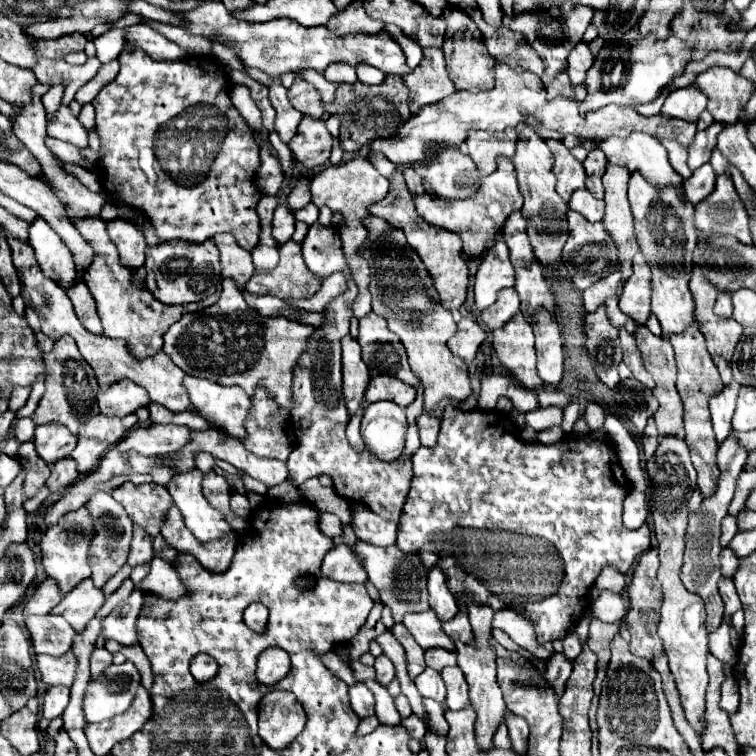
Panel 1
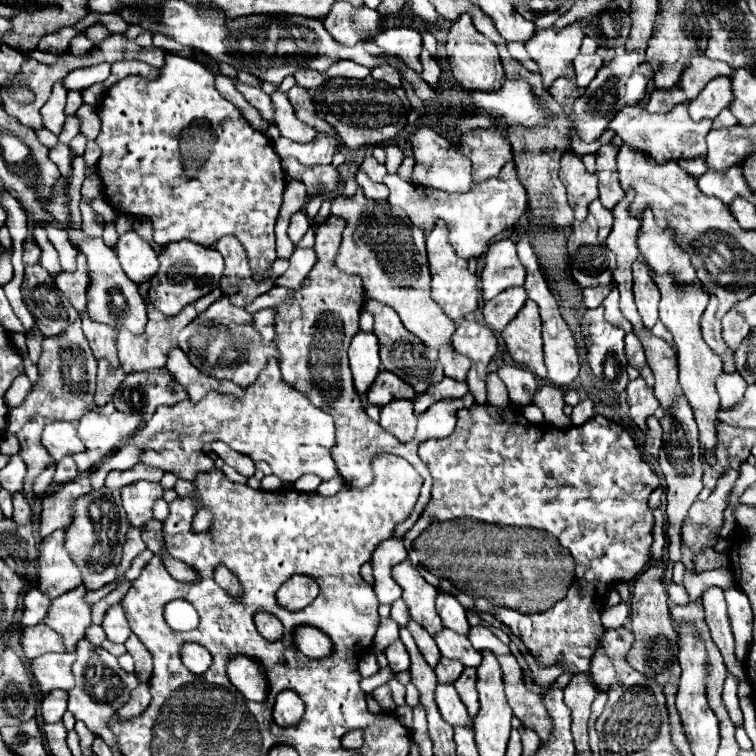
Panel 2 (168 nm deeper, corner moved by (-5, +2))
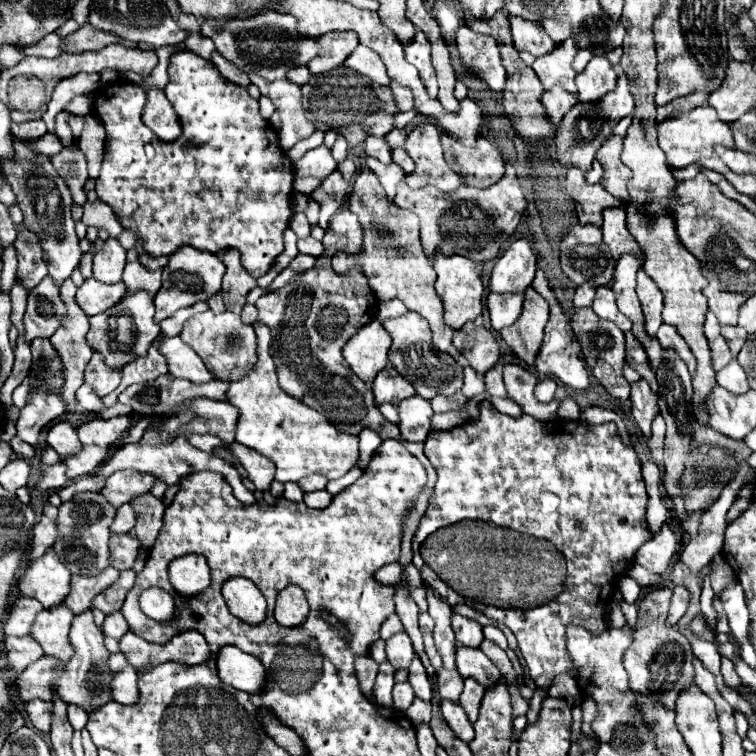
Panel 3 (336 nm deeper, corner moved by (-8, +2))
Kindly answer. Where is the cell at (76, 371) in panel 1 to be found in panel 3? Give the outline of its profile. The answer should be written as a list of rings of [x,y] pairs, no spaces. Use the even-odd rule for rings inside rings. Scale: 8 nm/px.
[[[66,280],[62,286],[60,286],[60,298],[64,300],[66,304],[66,314],[64,314],[64,320],[60,324],[60,328],[52,334],[50,342],[54,344],[54,348],[58,350],[58,354],[62,356],[62,362],[64,362],[64,378],[66,378],[66,384],[64,384],[64,390],[62,390],[62,398],[66,400],[68,404],[68,412],[74,412],[76,410],[76,398],[74,398],[74,392],[82,386],[84,382],[84,368],[88,364],[88,360],[92,358],[92,350],[86,342],[86,332],[90,328],[90,322],[88,322],[88,314],[76,304],[76,284],[72,280]]]

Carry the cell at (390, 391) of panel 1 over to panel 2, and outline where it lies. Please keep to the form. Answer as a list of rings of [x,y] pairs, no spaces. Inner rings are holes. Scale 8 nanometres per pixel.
[[[379,372],[375,382],[371,384],[369,392],[367,392],[367,398],[369,398],[369,404],[377,404],[377,406],[385,406],[389,404],[391,400],[413,400],[415,398],[415,390],[405,384],[401,378],[397,378],[395,374],[391,372]]]

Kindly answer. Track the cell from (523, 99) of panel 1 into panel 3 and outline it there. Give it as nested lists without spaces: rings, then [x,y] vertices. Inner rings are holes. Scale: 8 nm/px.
[[[710,106],[694,108],[692,112],[684,114],[682,118],[666,120],[666,122],[658,124],[658,140],[660,140],[660,148],[666,152],[668,164],[674,168],[686,168],[688,164],[700,162],[702,158],[710,158],[716,144],[734,148],[734,136],[732,136],[730,126],[724,124],[716,116],[716,110]]]

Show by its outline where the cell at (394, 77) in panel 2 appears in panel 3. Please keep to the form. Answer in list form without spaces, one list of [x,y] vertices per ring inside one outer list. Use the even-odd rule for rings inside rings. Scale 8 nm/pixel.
[[[392,80],[390,84],[390,90],[394,94],[394,102],[396,102],[396,108],[398,112],[408,112],[412,110],[412,92],[404,86],[400,86],[396,80]]]

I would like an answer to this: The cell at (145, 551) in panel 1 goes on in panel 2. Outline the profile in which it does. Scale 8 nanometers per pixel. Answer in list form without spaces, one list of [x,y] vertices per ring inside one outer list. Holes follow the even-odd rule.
[[[129,528],[127,532],[127,542],[123,544],[123,558],[121,558],[121,564],[119,564],[119,576],[125,574],[125,570],[131,566],[131,560],[141,554],[145,550],[145,542],[141,538],[141,528]]]

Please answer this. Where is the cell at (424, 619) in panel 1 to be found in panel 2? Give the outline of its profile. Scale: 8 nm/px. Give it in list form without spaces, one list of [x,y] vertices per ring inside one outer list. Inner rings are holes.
[[[449,628],[439,630],[435,636],[435,642],[439,646],[441,656],[445,658],[455,658],[459,660],[463,666],[473,666],[477,668],[481,664],[481,654],[469,644],[467,636],[461,636]]]

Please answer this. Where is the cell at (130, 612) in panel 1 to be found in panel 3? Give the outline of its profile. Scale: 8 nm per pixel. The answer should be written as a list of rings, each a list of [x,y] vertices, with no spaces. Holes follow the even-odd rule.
[[[122,612],[108,614],[106,620],[104,620],[104,624],[102,624],[102,630],[104,630],[104,636],[110,636],[110,638],[120,640],[128,632],[128,624],[126,624]]]

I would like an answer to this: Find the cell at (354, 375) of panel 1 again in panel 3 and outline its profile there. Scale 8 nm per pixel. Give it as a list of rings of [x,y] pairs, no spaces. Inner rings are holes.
[[[372,320],[344,344],[342,354],[360,380],[372,382],[388,362],[390,344],[392,336],[378,320]]]

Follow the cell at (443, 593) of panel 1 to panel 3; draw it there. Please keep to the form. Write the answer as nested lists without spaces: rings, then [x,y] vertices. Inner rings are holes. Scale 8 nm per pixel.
[[[454,614],[452,616],[452,628],[454,628],[456,640],[460,644],[464,644],[468,648],[480,648],[482,640],[484,640],[484,634],[482,634],[482,626],[478,622]]]

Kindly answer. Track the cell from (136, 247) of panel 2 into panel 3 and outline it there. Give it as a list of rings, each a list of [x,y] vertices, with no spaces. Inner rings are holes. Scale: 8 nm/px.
[[[132,248],[128,252],[128,258],[126,258],[126,268],[124,268],[124,276],[122,276],[122,282],[128,286],[130,292],[136,292],[136,290],[144,290],[148,294],[156,294],[162,286],[162,270],[148,270],[144,268],[140,262],[138,262],[138,254],[136,250]]]

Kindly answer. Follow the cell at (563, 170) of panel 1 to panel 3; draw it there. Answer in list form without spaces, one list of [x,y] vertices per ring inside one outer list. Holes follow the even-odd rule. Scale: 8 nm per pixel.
[[[568,168],[566,192],[574,202],[576,214],[582,224],[602,224],[602,212],[606,208],[624,208],[626,204],[618,198],[612,198],[600,184],[588,184],[584,172],[578,168]]]

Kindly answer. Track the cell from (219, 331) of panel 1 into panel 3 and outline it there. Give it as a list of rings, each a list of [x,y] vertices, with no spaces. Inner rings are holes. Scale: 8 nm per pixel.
[[[212,310],[192,316],[182,332],[180,338],[204,360],[208,370],[220,380],[240,380],[254,364],[256,364],[256,334],[254,328],[244,324],[238,314],[224,312],[214,314]]]

